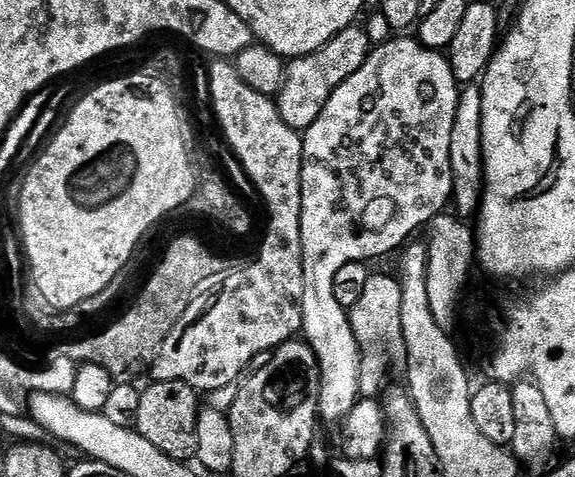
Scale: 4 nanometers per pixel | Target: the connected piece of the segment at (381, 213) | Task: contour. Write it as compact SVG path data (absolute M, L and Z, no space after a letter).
M393 36L388 42L378 43L372 49L370 56L329 96L329 104L321 108L321 116L313 120L313 124L302 135L303 140L303 167L301 168L301 260L305 268L305 292L299 303L303 309L302 337L311 346L311 353L317 356L319 361L319 417L325 423L342 423L347 414L354 408L361 397L361 379L365 374L365 363L360 357L359 343L354 338L353 328L350 326L348 307L337 301L333 296L333 279L337 272L345 268L345 264L354 262L370 263L371 258L383 258L400 249L412 237L414 230L422 231L427 223L444 213L452 201L455 189L453 188L453 172L449 164L449 143L453 137L453 120L457 120L457 104L461 83L453 76L453 68L447 63L446 53L431 50L423 46L415 36Z

